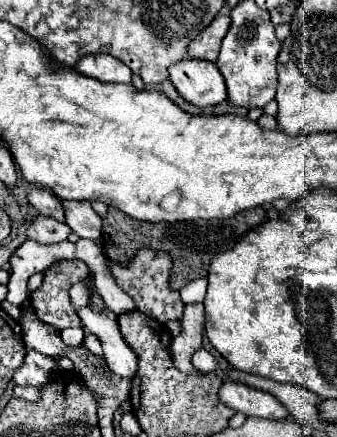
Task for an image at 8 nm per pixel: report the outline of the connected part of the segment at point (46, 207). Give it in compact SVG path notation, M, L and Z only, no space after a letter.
M33 189L33 191L27 195L27 201L29 201L39 213L43 213L43 215L47 215L47 217L53 217L53 219L59 219L59 221L65 221L61 201L59 201L59 197L51 195L51 191L47 191L47 189Z

